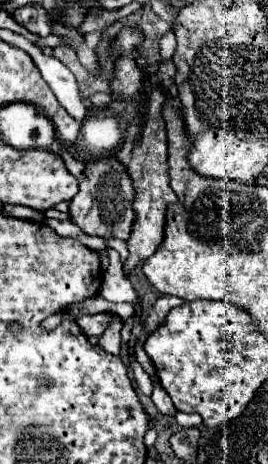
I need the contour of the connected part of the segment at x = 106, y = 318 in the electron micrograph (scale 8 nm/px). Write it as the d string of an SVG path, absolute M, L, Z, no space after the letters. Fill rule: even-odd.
M103 311L103 313L95 313L95 315L85 315L77 323L81 325L81 329L87 337L91 337L91 335L101 337L113 319L115 319L115 315Z

